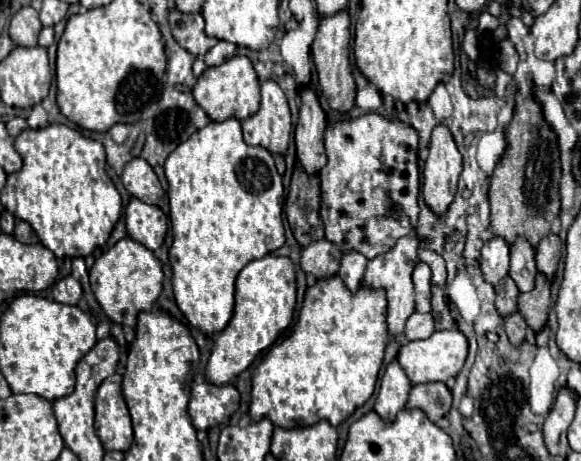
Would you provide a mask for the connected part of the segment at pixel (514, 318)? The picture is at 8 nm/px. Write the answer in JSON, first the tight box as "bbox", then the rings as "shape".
{"bbox":[504,312,535,346],"shape":[[[518,312],[512,314],[512,316],[508,316],[508,318],[504,320],[504,330],[506,330],[508,340],[510,340],[512,346],[520,346],[524,340],[529,340],[529,338],[530,344],[535,342],[535,333],[532,332],[529,326],[526,326],[524,318],[522,318]]]}

